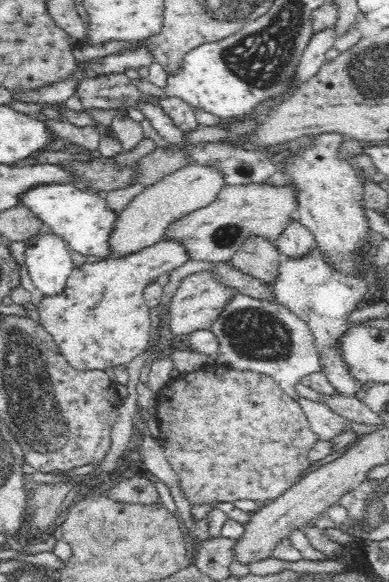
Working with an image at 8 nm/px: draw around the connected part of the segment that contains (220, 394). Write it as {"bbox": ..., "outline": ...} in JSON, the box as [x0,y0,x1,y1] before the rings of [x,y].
{"bbox":[157,365,317,504],"outline":[[[209,365],[171,380],[157,397],[157,409],[162,429],[160,443],[191,504],[236,500],[270,502],[315,467],[308,459],[308,452],[317,441],[308,418],[299,402],[284,393],[270,376]]]}

